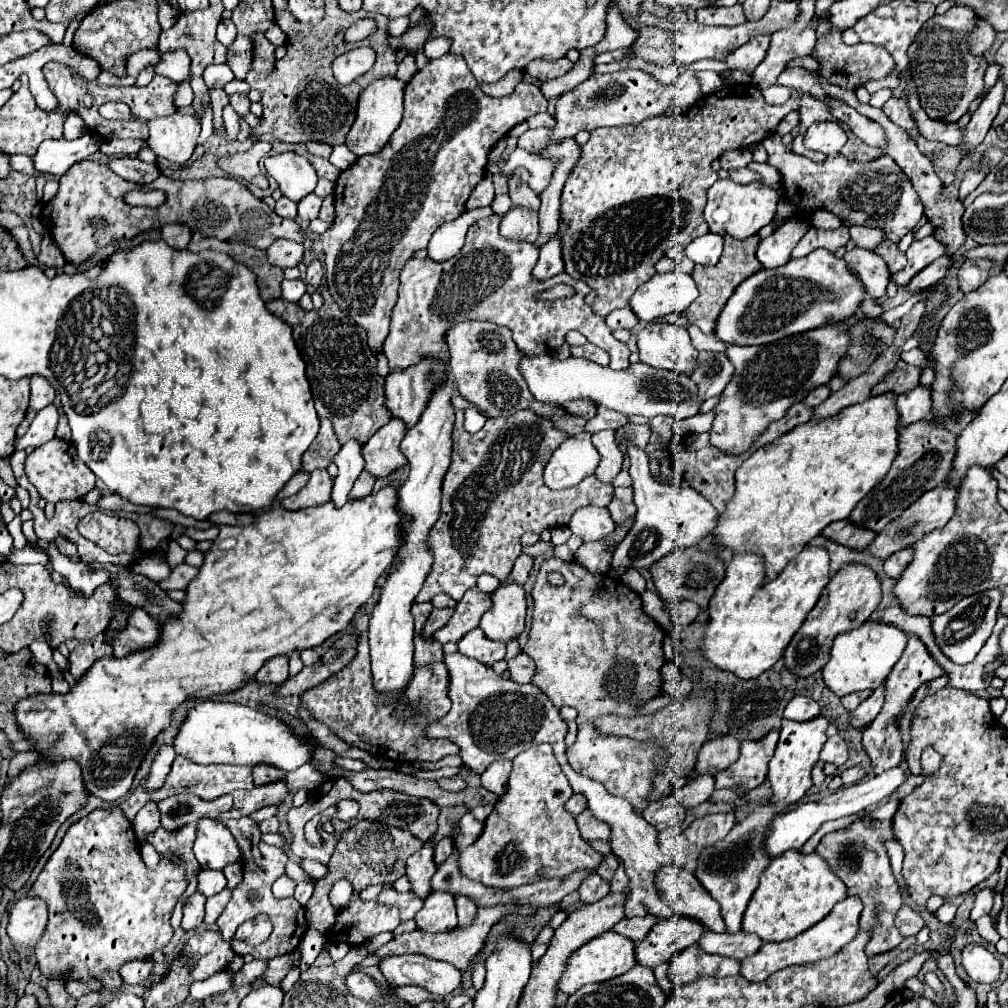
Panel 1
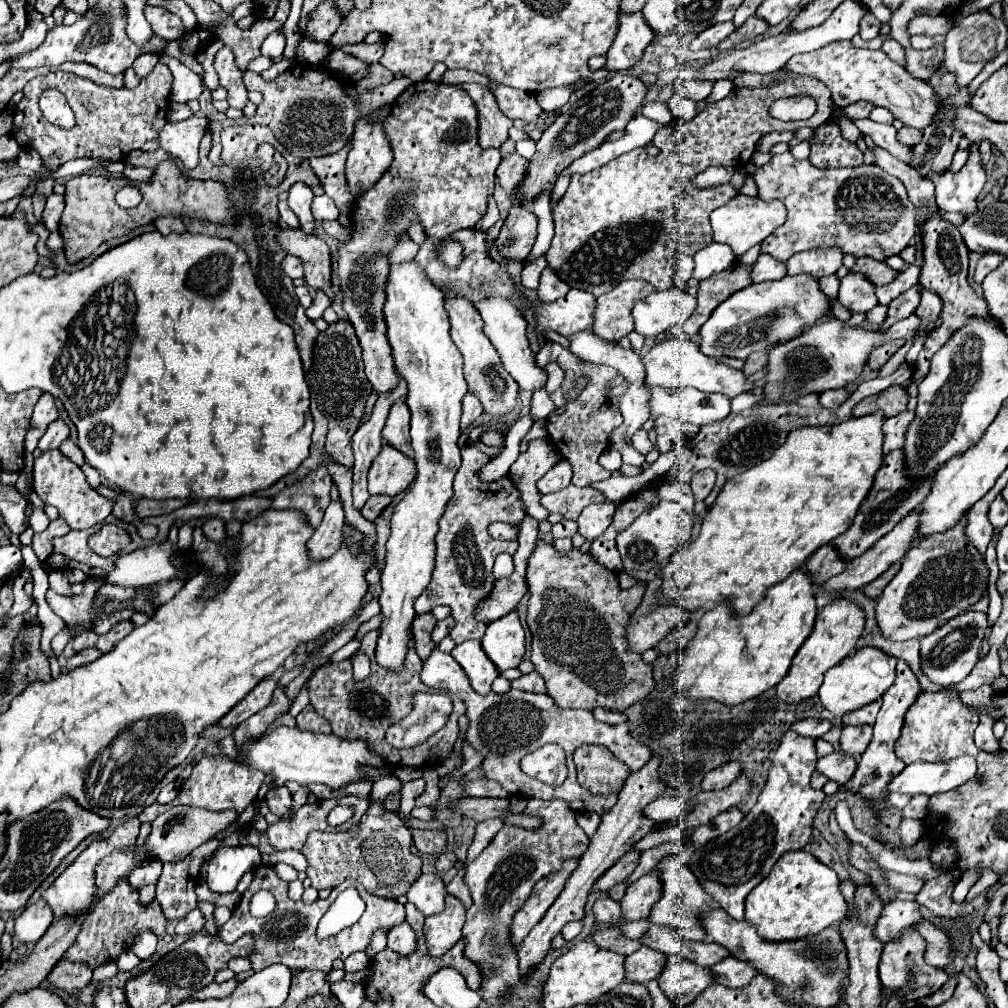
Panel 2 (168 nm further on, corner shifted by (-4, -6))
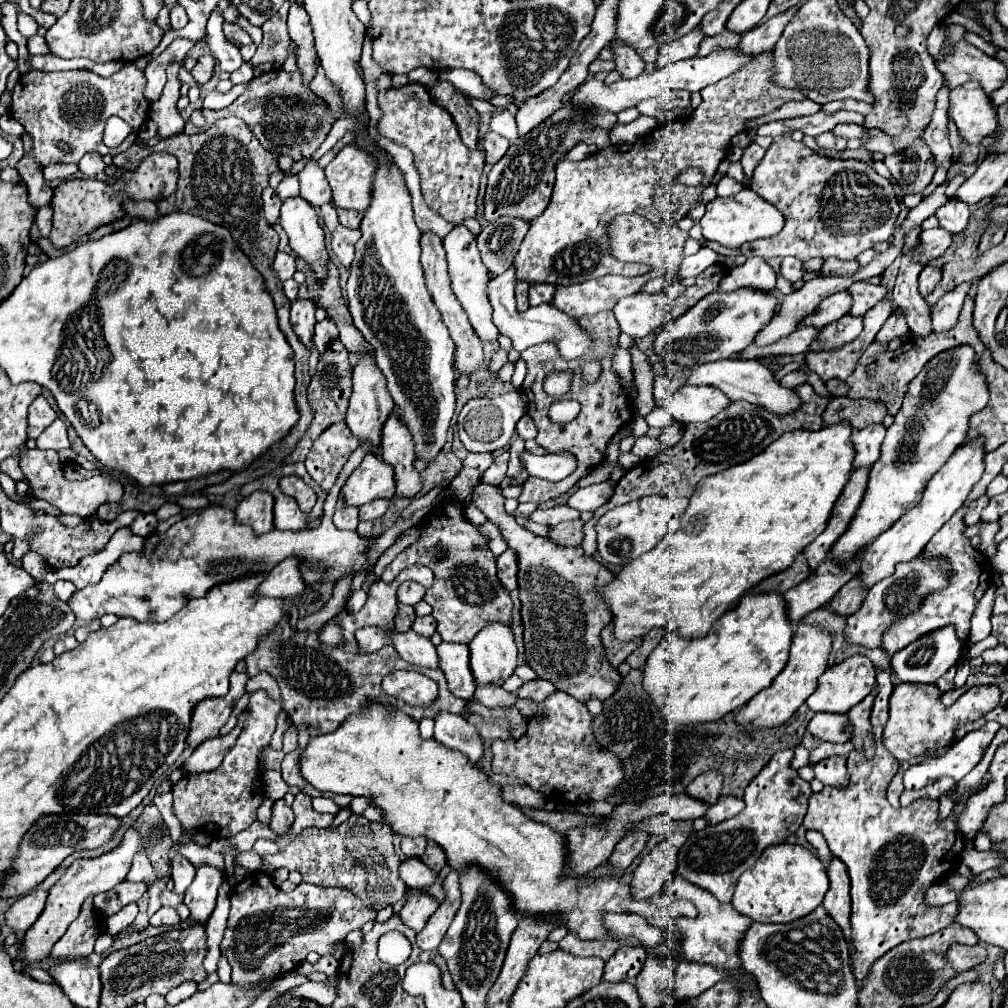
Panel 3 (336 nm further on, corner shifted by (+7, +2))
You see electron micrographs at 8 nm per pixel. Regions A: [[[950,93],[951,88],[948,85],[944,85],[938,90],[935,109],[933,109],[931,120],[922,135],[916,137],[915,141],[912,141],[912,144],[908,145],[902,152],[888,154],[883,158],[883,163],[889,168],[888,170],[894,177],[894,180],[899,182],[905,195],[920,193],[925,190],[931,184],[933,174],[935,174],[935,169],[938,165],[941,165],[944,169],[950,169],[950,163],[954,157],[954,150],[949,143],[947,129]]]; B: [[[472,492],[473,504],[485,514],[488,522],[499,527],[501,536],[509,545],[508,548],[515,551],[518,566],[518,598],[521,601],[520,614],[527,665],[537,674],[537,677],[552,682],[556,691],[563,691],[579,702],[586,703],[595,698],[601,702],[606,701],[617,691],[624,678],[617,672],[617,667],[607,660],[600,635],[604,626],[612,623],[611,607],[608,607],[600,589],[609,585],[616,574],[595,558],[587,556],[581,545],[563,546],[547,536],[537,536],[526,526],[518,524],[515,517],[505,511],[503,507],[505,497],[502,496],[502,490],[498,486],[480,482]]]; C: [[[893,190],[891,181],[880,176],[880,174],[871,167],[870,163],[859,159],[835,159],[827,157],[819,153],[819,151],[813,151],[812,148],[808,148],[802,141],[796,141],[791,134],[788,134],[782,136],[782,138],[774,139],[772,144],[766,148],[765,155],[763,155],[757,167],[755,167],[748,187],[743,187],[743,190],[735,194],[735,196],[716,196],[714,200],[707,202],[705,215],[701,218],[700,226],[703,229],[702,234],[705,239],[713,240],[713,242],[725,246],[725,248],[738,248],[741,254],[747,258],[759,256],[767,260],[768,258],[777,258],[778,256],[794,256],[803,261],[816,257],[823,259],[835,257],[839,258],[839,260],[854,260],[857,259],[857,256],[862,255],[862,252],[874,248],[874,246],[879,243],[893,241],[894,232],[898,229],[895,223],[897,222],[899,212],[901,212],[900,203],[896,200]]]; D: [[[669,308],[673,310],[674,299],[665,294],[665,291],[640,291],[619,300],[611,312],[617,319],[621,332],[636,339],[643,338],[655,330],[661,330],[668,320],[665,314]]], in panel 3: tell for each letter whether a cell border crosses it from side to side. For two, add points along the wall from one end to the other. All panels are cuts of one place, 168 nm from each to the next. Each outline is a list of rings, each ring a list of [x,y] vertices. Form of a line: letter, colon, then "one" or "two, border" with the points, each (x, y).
A: two, border (922, 134), (922, 138), (929, 148), (936, 166)
B: one
C: two, border (748, 186), (780, 211), (783, 217), (783, 225), (777, 233), (746, 241), (739, 248)
D: one

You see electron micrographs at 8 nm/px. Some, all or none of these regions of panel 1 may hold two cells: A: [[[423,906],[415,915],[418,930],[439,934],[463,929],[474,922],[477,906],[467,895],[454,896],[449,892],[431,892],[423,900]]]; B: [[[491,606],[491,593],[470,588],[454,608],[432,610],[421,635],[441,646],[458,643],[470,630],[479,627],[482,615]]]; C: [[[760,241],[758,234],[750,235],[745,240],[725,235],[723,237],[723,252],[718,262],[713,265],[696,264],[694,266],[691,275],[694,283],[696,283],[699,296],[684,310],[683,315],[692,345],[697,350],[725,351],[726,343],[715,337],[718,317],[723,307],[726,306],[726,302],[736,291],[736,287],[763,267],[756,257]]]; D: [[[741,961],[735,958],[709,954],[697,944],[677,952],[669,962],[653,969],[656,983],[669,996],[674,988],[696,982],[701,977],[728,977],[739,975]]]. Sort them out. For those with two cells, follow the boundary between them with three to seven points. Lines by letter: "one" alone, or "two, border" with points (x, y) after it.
A: two, border (455, 896), (456, 912), (457, 928)
B: two, border (455, 609), (449, 619), (429, 637)
C: two, border (686, 324), (694, 324), (705, 334), (714, 336)
D: two, border (669, 962), (666, 973), (668, 979), (675, 987)

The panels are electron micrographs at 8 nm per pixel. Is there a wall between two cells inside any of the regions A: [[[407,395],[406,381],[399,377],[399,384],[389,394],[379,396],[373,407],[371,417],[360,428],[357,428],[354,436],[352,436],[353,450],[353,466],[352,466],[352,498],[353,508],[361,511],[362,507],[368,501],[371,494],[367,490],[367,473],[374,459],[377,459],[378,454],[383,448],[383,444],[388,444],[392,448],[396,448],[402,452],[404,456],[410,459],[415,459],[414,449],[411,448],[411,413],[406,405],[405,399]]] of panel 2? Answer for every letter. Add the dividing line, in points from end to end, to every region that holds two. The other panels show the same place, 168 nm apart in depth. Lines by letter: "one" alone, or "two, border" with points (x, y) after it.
A: two, border (404, 401), (399, 399), (389, 408), (380, 433), (383, 443)

